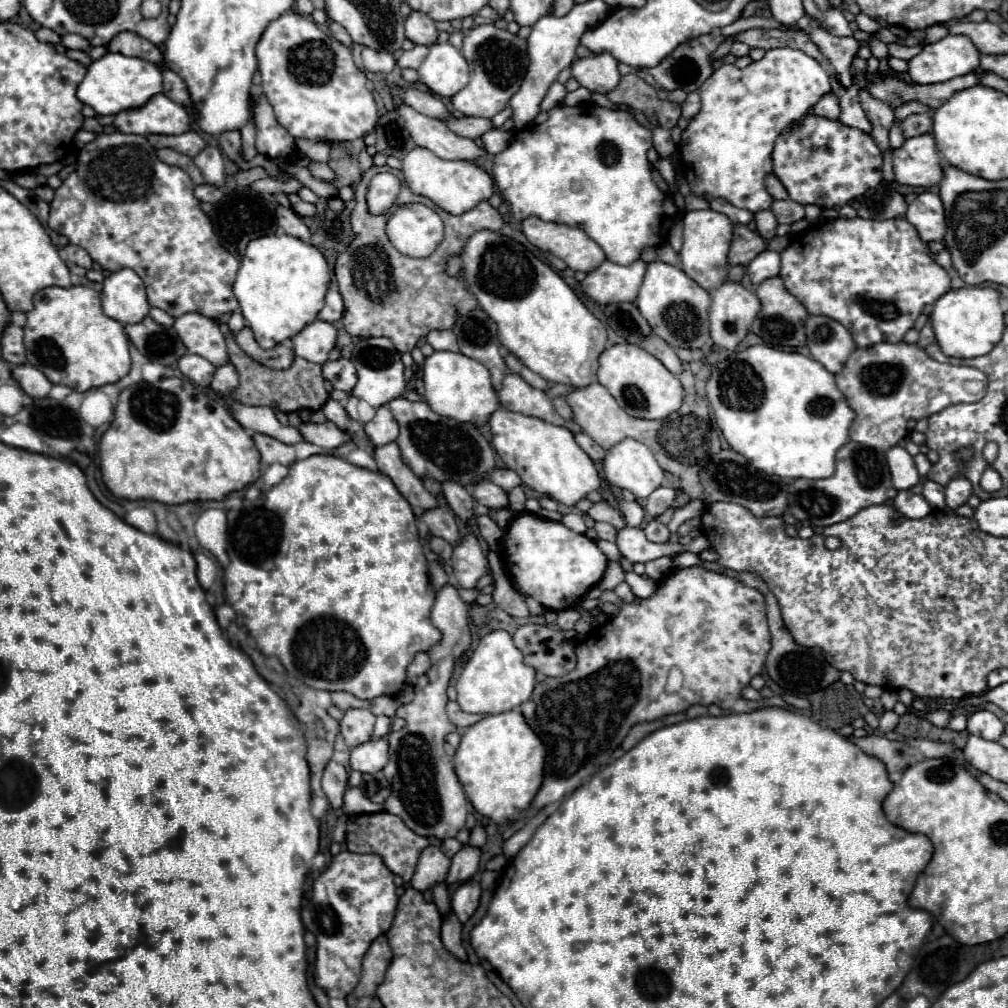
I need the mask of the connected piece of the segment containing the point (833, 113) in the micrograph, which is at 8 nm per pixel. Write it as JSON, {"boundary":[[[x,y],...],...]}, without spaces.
{"boundary":[[[827,93],[819,99],[819,103],[813,107],[813,115],[837,119],[839,117],[839,97],[835,93]]]}

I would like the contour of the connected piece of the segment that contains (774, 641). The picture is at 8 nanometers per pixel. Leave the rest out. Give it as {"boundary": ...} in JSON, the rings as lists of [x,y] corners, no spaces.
{"boundary":[[[731,571],[731,577],[741,581],[743,585],[747,587],[753,587],[757,591],[761,591],[765,595],[765,605],[767,605],[767,621],[769,621],[769,631],[771,631],[771,651],[767,655],[767,661],[765,661],[765,669],[769,673],[769,677],[779,685],[783,687],[785,691],[789,693],[795,693],[795,695],[809,695],[809,693],[815,693],[815,691],[821,691],[825,687],[829,687],[831,683],[835,683],[839,679],[839,673],[833,665],[829,665],[829,661],[825,659],[823,653],[819,653],[819,649],[807,649],[807,647],[801,647],[793,641],[793,637],[789,635],[789,631],[783,627],[783,619],[781,619],[781,611],[779,611],[779,603],[777,599],[769,593],[769,587],[753,573],[735,573]]]}

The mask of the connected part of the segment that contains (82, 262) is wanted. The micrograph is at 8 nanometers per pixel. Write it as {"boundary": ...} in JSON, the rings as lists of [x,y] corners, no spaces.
{"boundary":[[[67,245],[65,251],[67,251],[69,261],[77,263],[79,267],[85,267],[85,269],[91,269],[93,267],[93,261],[91,261],[91,257],[89,257],[89,253],[85,249],[81,249],[77,245]]]}

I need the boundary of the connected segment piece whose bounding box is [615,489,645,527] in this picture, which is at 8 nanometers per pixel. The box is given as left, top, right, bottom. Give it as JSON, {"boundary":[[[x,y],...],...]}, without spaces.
{"boundary":[[[615,489],[615,497],[617,497],[619,505],[621,505],[621,513],[623,513],[627,525],[631,525],[631,527],[641,527],[641,521],[643,521],[643,515],[645,515],[645,511],[641,509],[641,505],[635,503],[635,501],[633,501],[633,503],[623,501],[619,489]]]}

